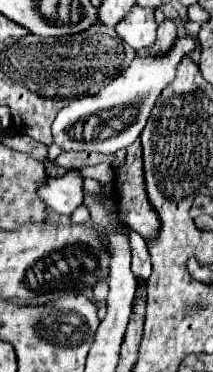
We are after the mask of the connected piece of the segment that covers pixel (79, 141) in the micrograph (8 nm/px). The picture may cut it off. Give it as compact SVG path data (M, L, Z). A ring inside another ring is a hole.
M182 36L176 40L176 48L172 48L172 52L168 52L168 56L160 60L134 58L128 70L124 70L114 82L104 86L96 96L74 100L58 112L52 124L54 142L62 150L88 150L102 154L116 154L118 150L128 148L140 136L150 116L152 104L156 102L156 96L160 94L160 90L164 90L164 86L168 86L168 82L172 82L176 64L194 48L196 40L192 36Z

